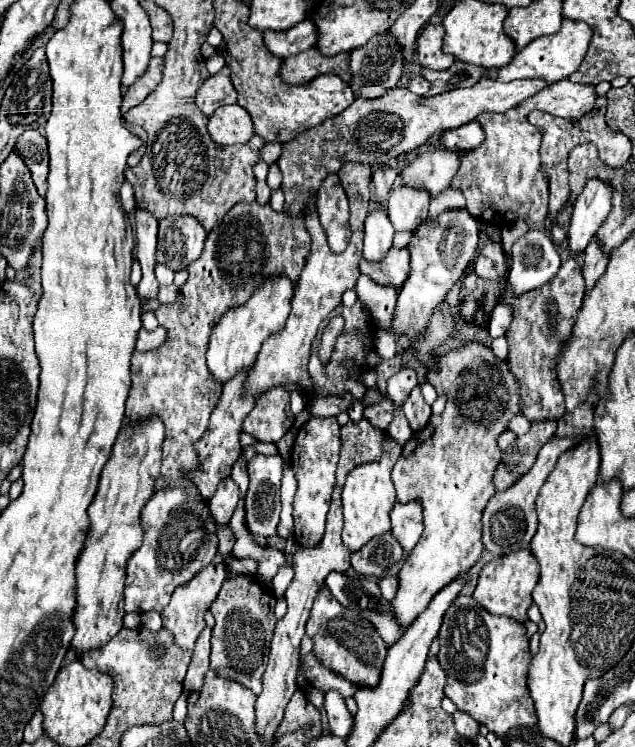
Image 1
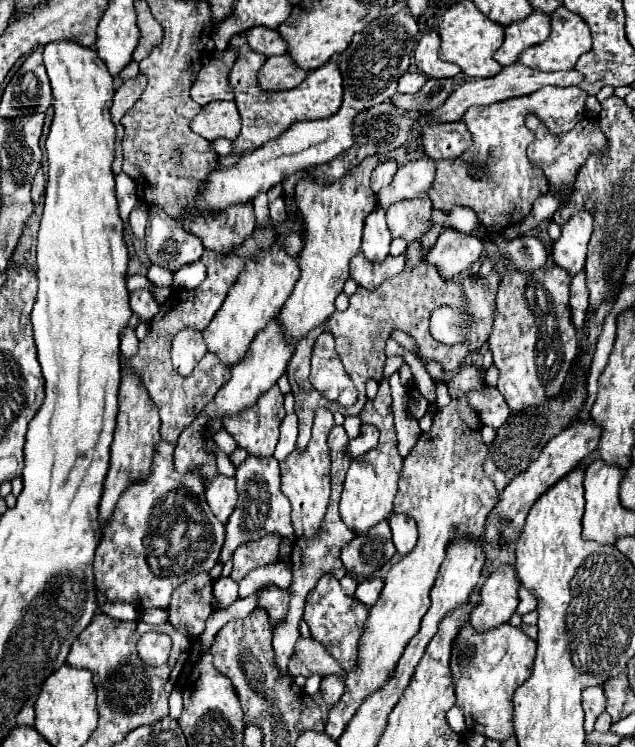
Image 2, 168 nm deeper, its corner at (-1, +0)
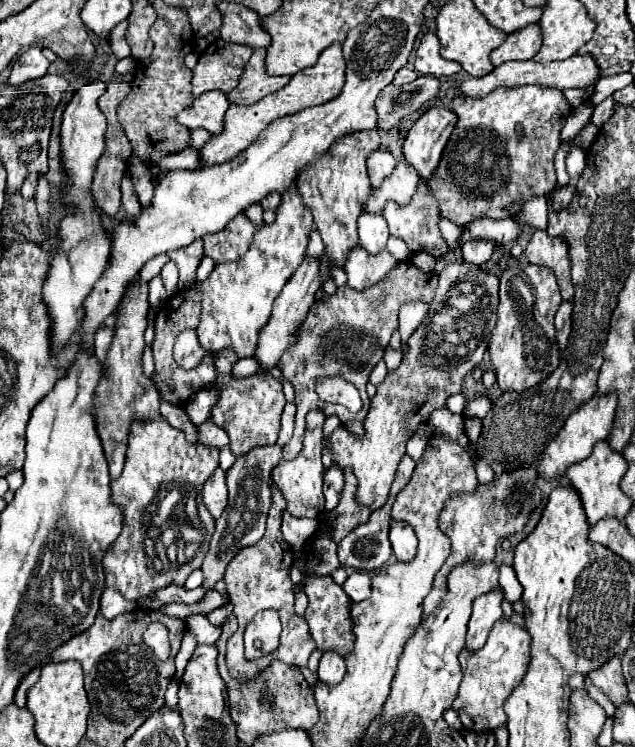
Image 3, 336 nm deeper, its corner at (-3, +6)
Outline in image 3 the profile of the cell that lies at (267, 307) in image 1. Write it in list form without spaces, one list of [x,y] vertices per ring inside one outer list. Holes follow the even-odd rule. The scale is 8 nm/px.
[[[297,186],[281,194],[275,222],[255,232],[255,238],[243,258],[229,264],[217,264],[201,286],[201,322],[197,326],[199,342],[207,352],[233,348],[239,358],[255,356],[257,336],[269,322],[271,308],[287,280],[305,258],[309,232],[313,230],[311,210],[303,204]]]

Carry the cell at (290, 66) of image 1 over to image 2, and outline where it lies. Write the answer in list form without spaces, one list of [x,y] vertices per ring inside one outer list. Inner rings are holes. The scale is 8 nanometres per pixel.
[[[289,54],[271,56],[261,68],[259,86],[265,90],[291,90],[307,78],[307,70],[299,68]]]

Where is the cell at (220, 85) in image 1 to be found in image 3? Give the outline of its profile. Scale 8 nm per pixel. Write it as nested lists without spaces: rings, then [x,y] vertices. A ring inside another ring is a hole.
[[[215,40],[201,56],[197,66],[193,68],[193,96],[199,96],[209,90],[231,92],[239,74],[243,72],[243,64],[251,58],[253,48],[243,44],[227,44],[223,40]]]

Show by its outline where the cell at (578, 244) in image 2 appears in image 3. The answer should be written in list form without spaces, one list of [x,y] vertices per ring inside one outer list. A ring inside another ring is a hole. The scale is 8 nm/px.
[[[535,230],[525,248],[525,258],[529,260],[529,264],[547,266],[555,272],[563,302],[569,302],[573,298],[569,266],[571,262],[567,258],[567,244],[561,238],[551,238],[545,234],[545,230]]]

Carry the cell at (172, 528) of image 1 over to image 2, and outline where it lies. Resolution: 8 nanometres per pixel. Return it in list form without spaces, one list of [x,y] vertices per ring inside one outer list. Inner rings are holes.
[[[159,442],[157,444],[157,456],[153,460],[153,468],[151,468],[151,476],[141,482],[141,484],[133,484],[125,490],[125,494],[121,496],[121,500],[117,502],[117,508],[115,508],[115,516],[113,520],[107,524],[105,532],[103,532],[103,540],[95,552],[95,586],[99,588],[99,592],[105,594],[105,600],[109,602],[127,602],[131,606],[135,606],[137,610],[145,610],[145,608],[161,608],[165,610],[169,606],[169,600],[171,600],[171,594],[173,590],[185,582],[187,578],[191,576],[197,576],[201,572],[209,572],[217,560],[219,560],[219,554],[221,554],[221,548],[223,548],[223,540],[225,540],[225,526],[213,516],[213,512],[209,510],[207,506],[207,500],[205,500],[205,480],[197,480],[197,476],[181,476],[175,468],[173,468],[173,446],[171,444],[165,444],[165,442]]]

